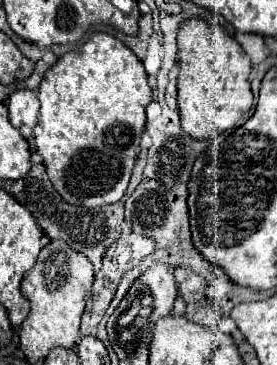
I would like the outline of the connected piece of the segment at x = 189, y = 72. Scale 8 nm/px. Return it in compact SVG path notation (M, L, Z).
M190 18L178 30L178 56L178 110L182 130L192 138L202 140L232 128L252 106L248 82L252 64L242 46L230 34L208 26L206 20Z

